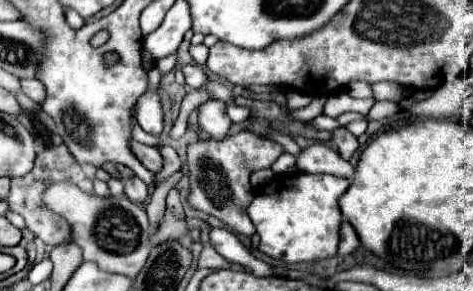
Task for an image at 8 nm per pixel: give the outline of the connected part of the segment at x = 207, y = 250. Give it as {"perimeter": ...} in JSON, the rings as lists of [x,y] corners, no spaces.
{"perimeter":[[[204,224],[204,226],[202,226],[202,244],[204,244],[204,250],[202,250],[202,254],[200,254],[198,268],[226,268],[226,270],[236,270],[236,272],[250,272],[250,270],[246,270],[246,268],[240,266],[240,264],[232,264],[232,262],[224,260],[214,248],[210,248],[208,230],[210,230],[210,226]]]}

